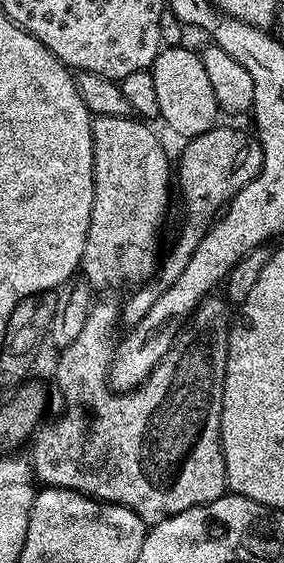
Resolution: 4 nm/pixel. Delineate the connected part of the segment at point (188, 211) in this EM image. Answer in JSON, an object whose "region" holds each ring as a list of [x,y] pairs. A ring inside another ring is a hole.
{"region":[[[214,125],[207,133],[196,135],[188,140],[179,159],[179,169],[175,175],[179,177],[179,187],[183,195],[185,217],[179,237],[172,243],[169,255],[160,260],[158,268],[150,279],[144,280],[127,299],[127,303],[119,311],[119,319],[128,328],[133,328],[142,317],[151,311],[151,307],[159,301],[159,297],[175,285],[190,257],[198,248],[199,242],[209,232],[217,214],[228,204],[229,200],[258,175],[262,168],[262,147],[252,132],[245,132],[233,127]]]}

